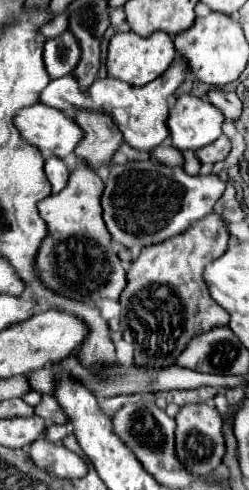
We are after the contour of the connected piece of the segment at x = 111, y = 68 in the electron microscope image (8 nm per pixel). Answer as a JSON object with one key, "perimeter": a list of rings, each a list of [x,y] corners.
{"perimeter":[[[116,32],[108,44],[106,56],[106,70],[108,76],[122,80],[130,86],[146,86],[148,82],[156,80],[176,58],[176,50],[172,38],[166,32],[154,32],[148,38],[142,38],[134,32]]]}

